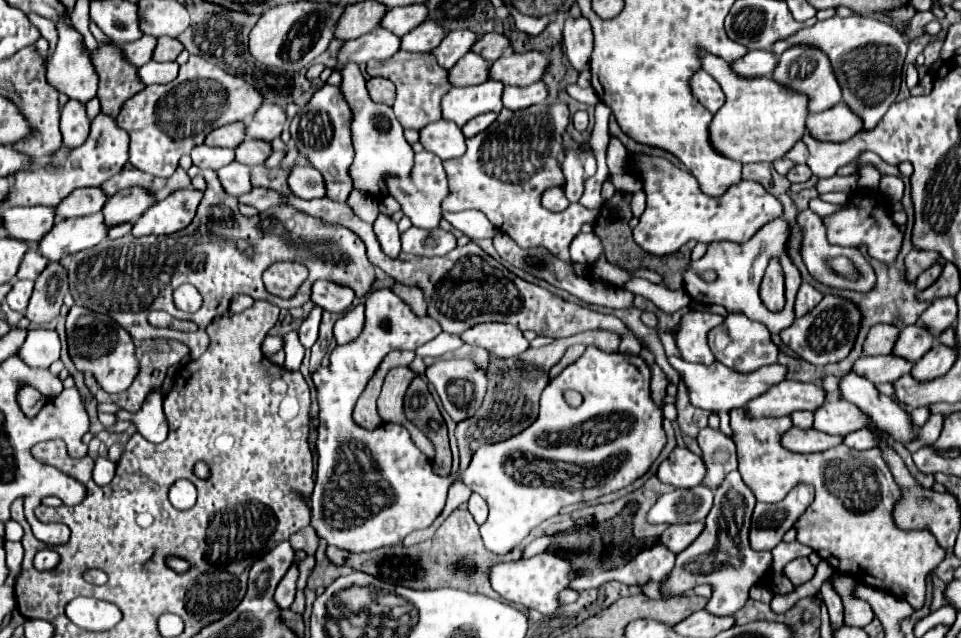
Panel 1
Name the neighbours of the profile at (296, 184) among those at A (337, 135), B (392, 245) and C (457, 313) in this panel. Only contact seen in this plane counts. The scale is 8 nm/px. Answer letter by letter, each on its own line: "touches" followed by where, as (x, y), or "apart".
A: touches (321, 176)
B: apart
C: touches (306, 198)

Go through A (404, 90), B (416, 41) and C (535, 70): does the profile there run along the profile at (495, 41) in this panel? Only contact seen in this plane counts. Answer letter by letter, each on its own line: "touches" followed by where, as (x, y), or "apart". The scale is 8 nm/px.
A: apart
B: apart
C: touches (500, 56)

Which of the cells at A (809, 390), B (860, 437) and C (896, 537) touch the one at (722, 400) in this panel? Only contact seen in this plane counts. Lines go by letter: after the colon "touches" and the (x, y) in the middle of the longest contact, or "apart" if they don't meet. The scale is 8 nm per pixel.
A: touches (761, 393)
B: apart
C: touches (729, 419)

